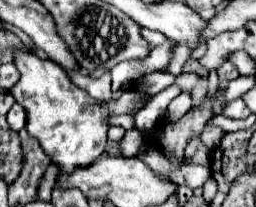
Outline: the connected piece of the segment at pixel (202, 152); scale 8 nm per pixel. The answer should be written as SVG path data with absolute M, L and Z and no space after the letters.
M192 137L185 149L185 156L189 158L191 164L209 166L209 155L211 159L211 150L208 149L200 140L200 137Z

